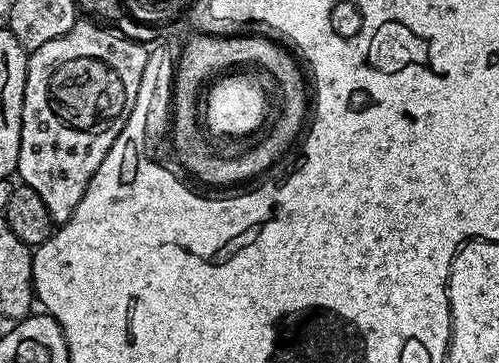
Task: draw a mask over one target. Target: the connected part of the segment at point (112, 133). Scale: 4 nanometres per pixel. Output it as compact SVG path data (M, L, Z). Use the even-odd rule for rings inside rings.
M82 18L72 26L72 30L68 30L68 34L60 34L60 38L52 38L52 42L44 42L44 46L29 53L16 176L21 183L40 194L55 225L72 218L72 210L80 206L80 198L84 198L84 190L88 190L92 174L100 170L104 154L112 150L112 142L116 142L120 130L124 130L130 119L132 106L139 103L140 78L150 52L138 43L142 42L129 36L119 36L101 23Z

